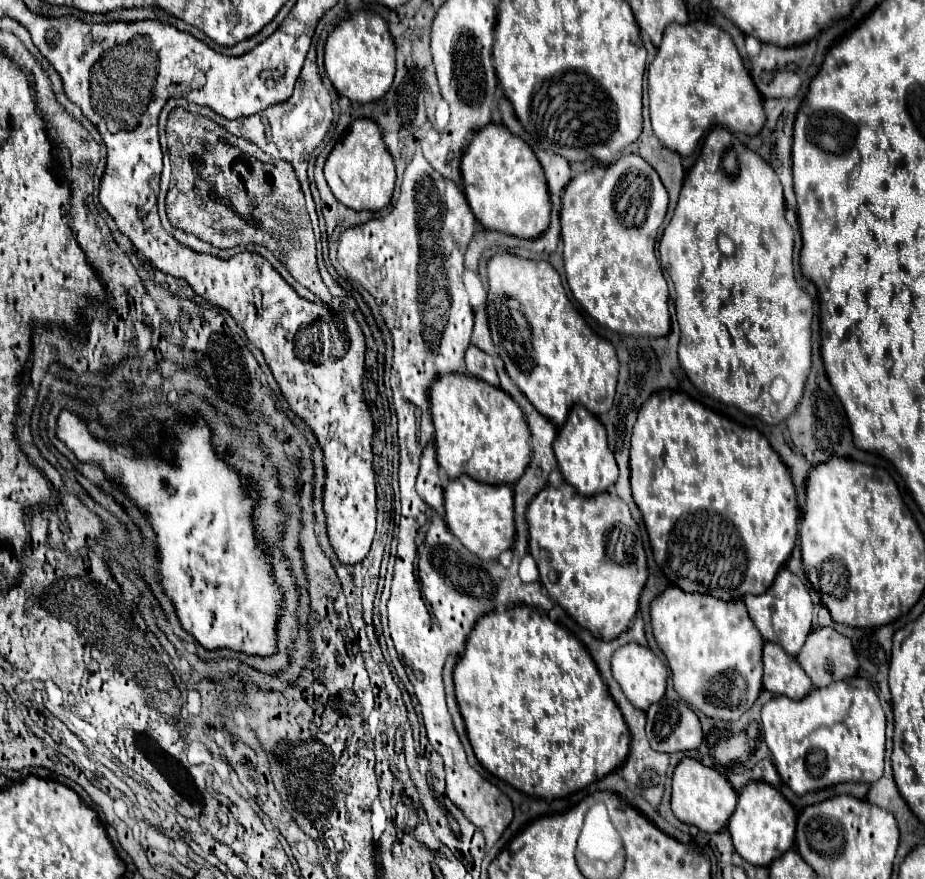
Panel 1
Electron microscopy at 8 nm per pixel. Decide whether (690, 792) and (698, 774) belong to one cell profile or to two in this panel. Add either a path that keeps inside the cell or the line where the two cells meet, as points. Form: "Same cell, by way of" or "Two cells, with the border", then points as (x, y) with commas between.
Same cell, by way of (700, 786)

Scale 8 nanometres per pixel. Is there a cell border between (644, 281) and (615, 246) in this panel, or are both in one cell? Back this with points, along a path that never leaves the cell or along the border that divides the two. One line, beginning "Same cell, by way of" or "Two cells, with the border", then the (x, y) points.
Same cell, by way of (647, 278)

